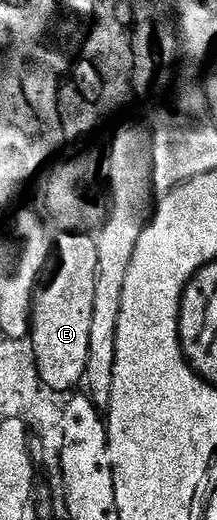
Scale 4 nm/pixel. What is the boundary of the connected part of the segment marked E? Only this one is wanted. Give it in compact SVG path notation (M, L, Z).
M84 232L61 235L54 252L56 273L49 284L47 281L43 285L42 291L34 301L30 341L36 351L37 366L44 388L52 392L68 392L79 380L81 383L85 379L90 358L95 290L99 280L96 236L87 236Z

